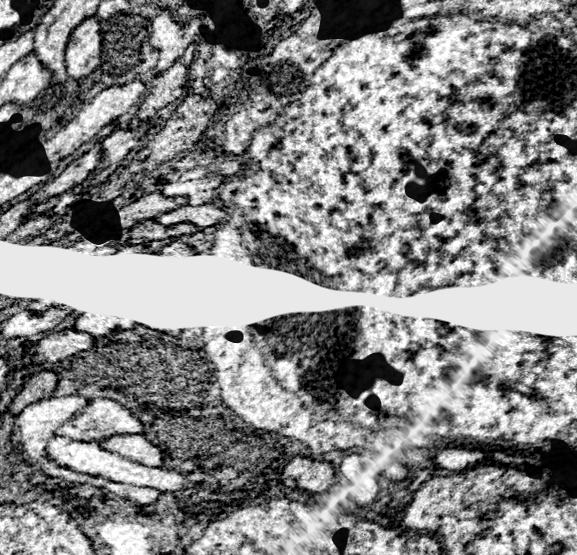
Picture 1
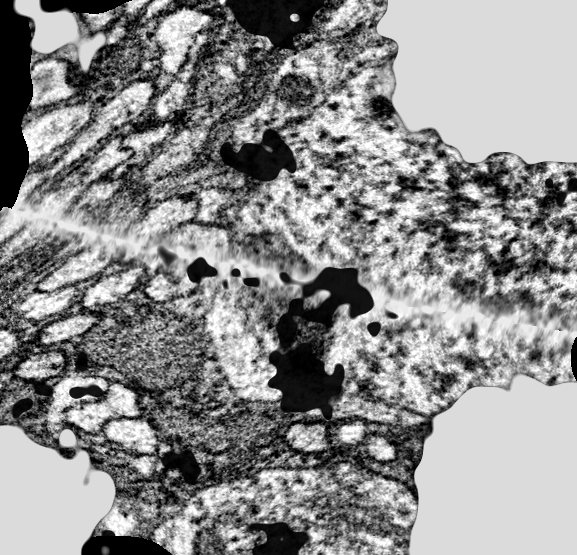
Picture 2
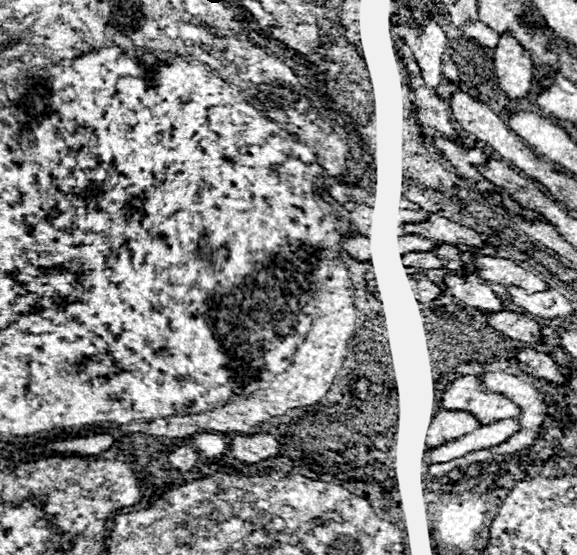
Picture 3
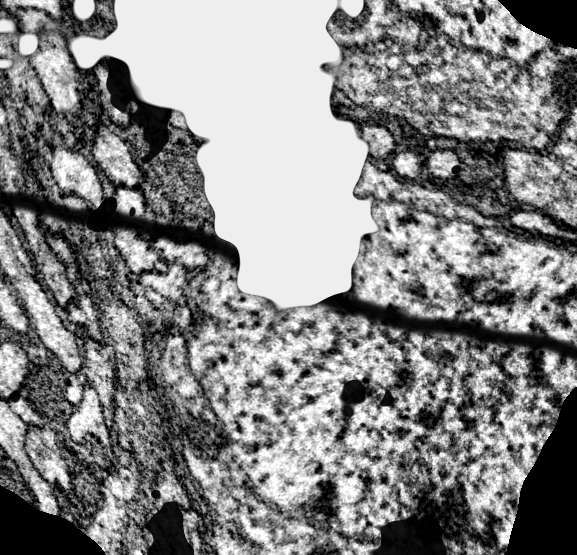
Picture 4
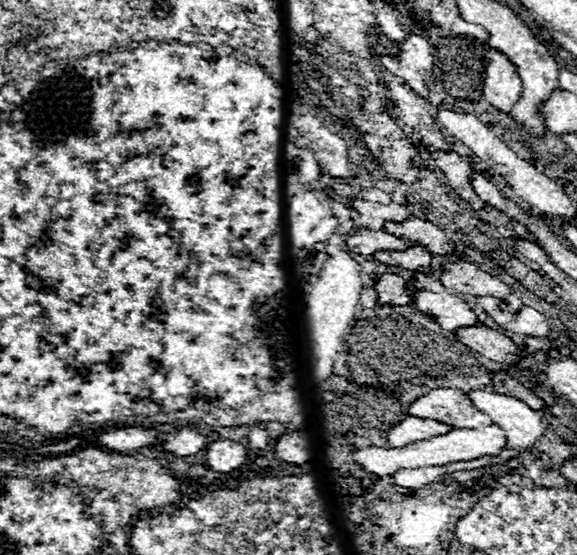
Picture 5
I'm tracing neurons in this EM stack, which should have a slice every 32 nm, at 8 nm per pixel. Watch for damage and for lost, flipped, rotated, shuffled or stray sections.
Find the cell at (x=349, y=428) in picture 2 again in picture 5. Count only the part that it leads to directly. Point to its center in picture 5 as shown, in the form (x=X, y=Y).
(x=258, y=437)

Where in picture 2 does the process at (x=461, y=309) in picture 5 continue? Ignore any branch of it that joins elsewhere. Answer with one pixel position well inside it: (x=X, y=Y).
(x=107, y=290)

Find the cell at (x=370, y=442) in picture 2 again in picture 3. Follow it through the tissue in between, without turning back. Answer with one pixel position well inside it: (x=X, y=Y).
(x=185, y=457)

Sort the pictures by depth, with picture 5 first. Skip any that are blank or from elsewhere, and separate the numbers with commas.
5, 1, 4, 3, 2

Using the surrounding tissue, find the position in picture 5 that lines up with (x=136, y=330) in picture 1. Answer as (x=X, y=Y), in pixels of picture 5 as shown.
(x=413, y=310)

